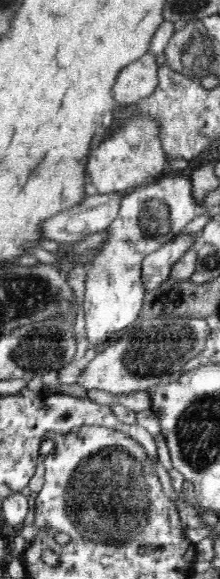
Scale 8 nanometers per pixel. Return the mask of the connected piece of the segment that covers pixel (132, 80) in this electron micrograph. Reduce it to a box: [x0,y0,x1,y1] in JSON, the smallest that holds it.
[113,52,159,107]

